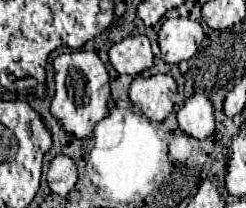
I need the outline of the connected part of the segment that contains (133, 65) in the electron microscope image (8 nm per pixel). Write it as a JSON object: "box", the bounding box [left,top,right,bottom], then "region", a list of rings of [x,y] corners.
{"box":[109,35,153,75],"region":[[[129,35],[109,49],[109,61],[119,73],[137,75],[153,65],[151,43],[145,35]]]}

